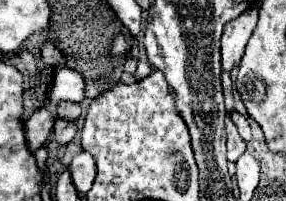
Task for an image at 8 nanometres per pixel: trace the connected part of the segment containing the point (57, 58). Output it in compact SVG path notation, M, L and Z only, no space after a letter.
M51 41L43 45L43 53L41 53L41 57L43 57L43 63L45 63L45 65L53 65L55 69L69 67L67 59L63 59L63 55L53 47L53 43L51 43Z

